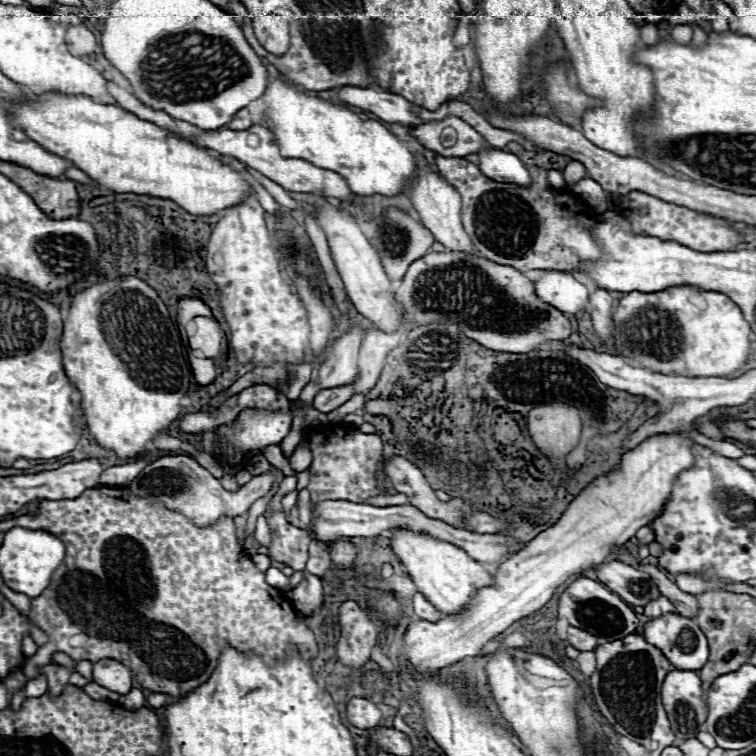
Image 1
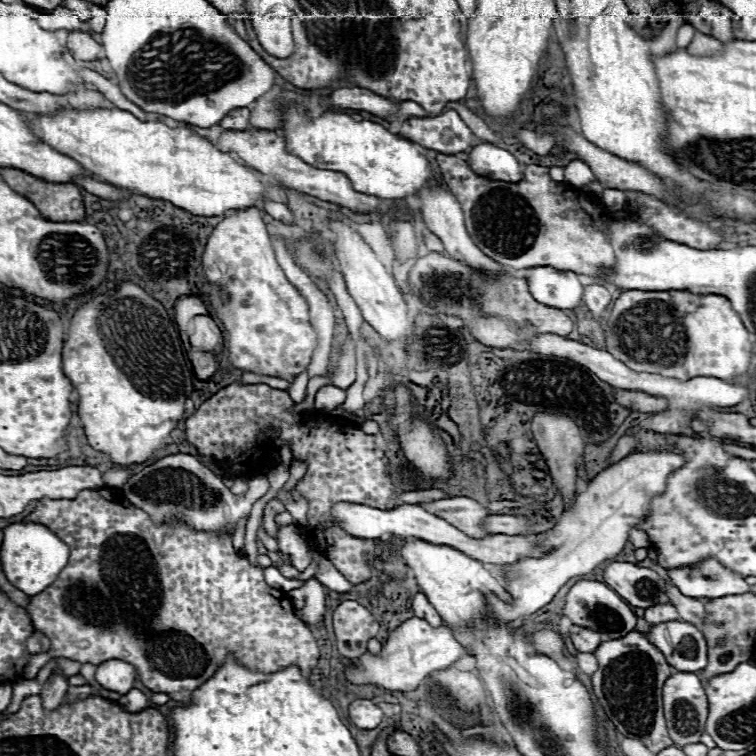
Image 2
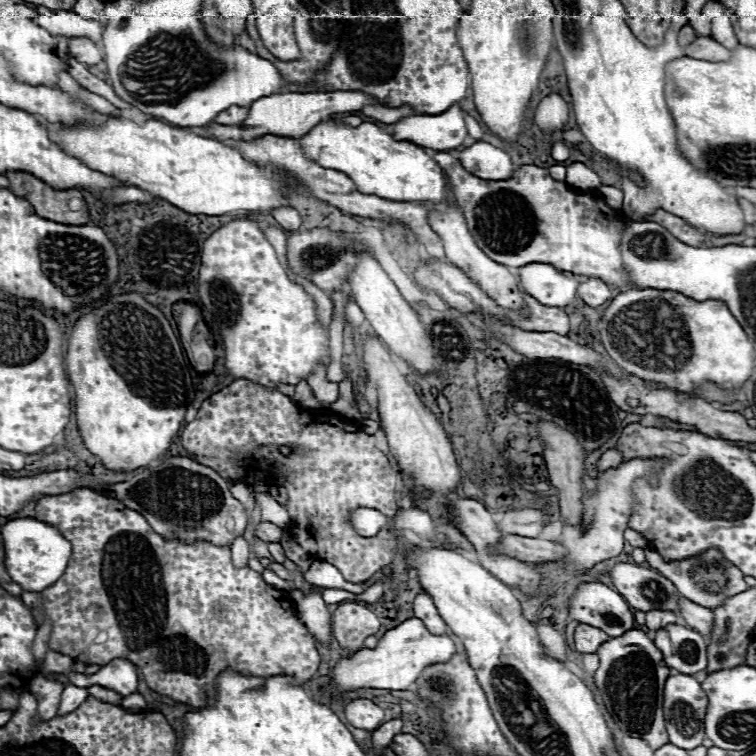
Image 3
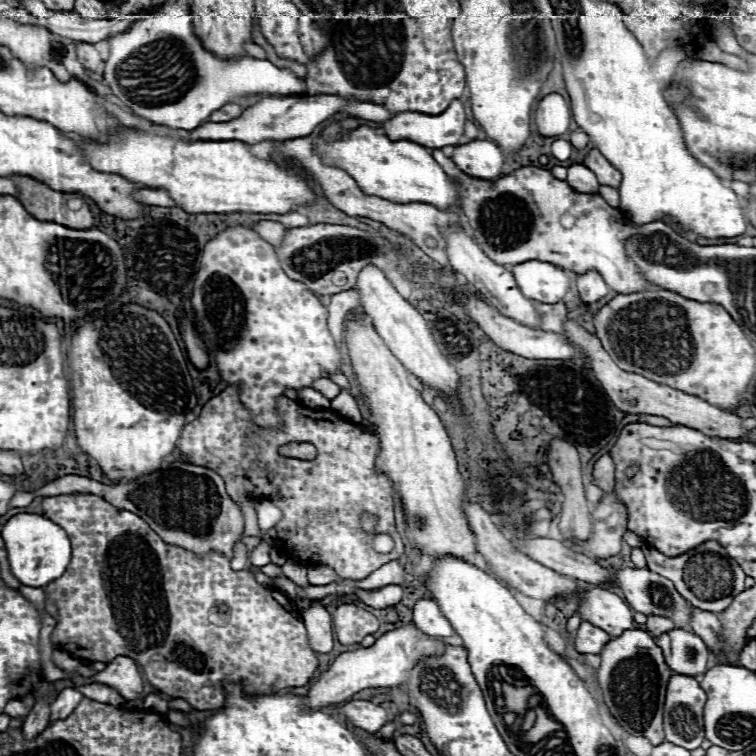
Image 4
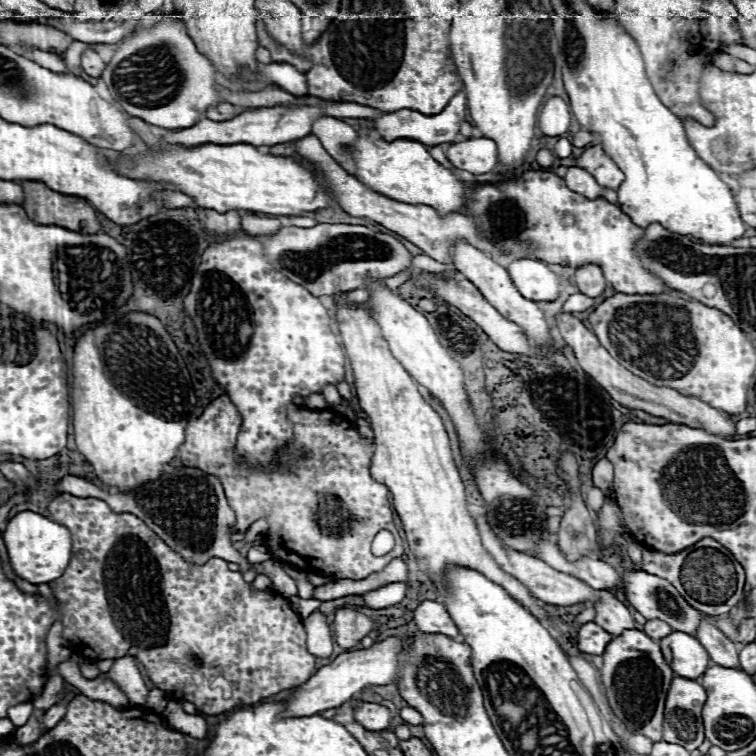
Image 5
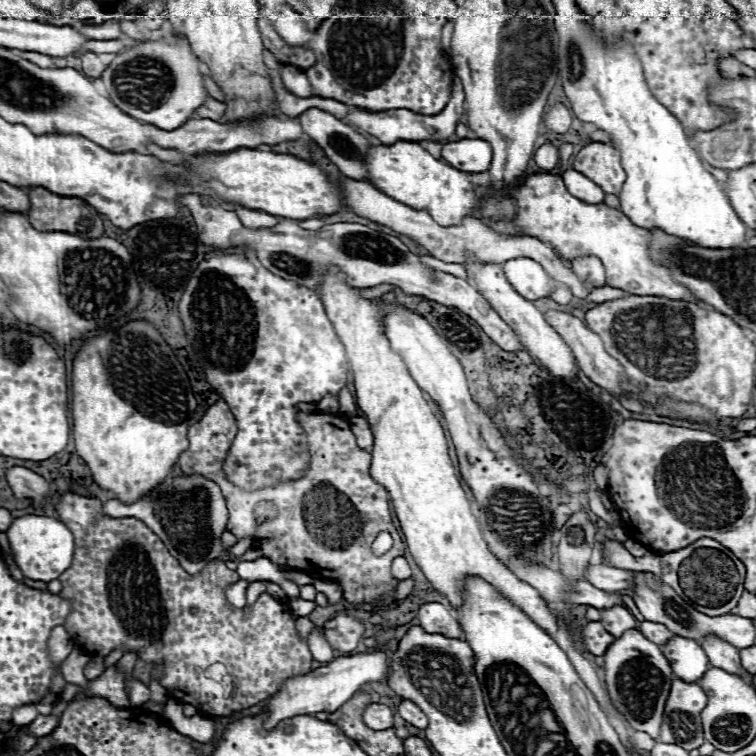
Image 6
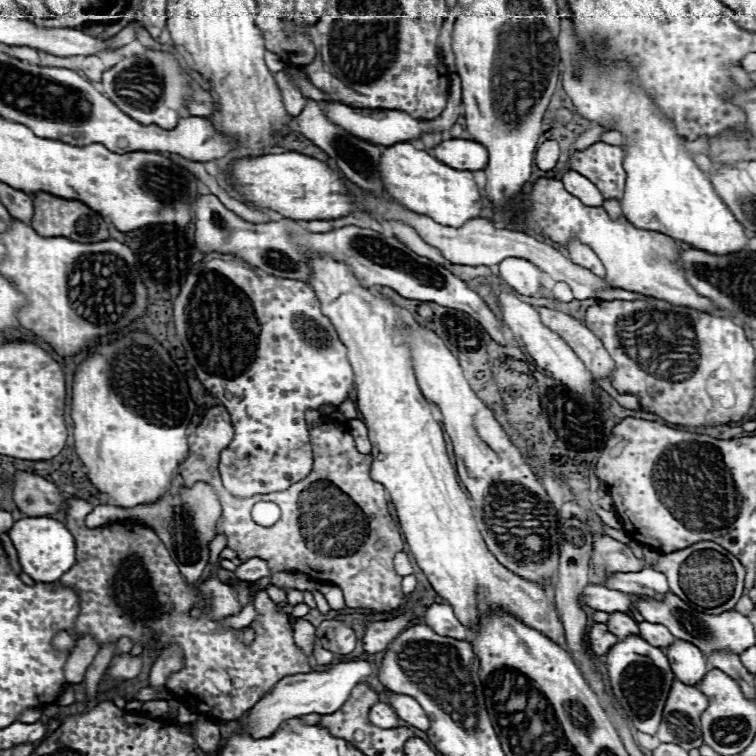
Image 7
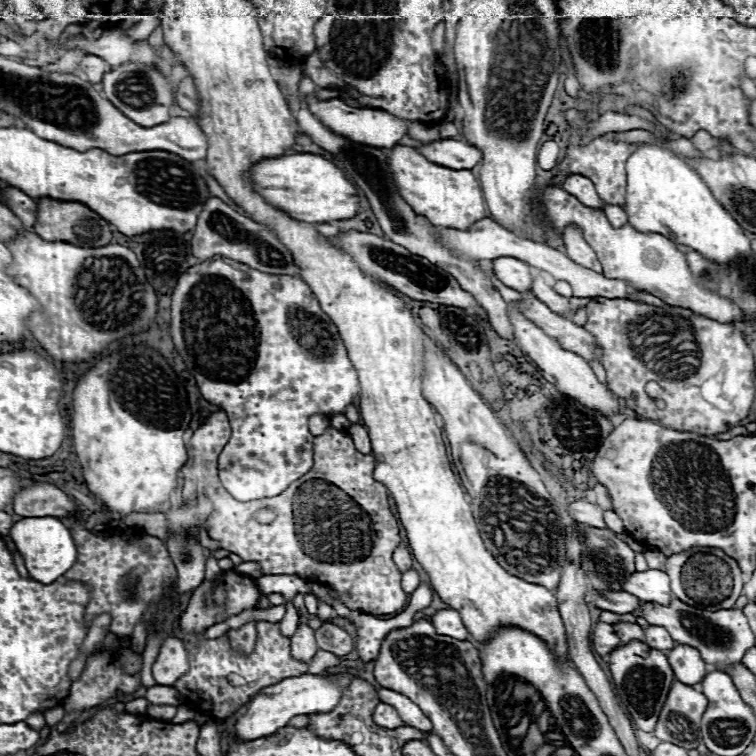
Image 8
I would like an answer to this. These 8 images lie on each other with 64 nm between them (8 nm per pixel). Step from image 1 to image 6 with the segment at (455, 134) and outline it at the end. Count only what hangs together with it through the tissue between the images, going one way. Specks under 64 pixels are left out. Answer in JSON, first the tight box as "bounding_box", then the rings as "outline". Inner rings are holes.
{"bounding_box":[346,78,464,144],"outline":[[[454,78],[454,90],[446,104],[446,108],[440,114],[434,116],[422,116],[410,110],[386,110],[386,112],[366,112],[366,110],[354,110],[346,114],[346,122],[354,128],[360,128],[372,136],[376,136],[382,144],[394,144],[398,140],[446,140],[454,134],[456,124],[460,122],[464,114],[464,90],[458,78]]]}

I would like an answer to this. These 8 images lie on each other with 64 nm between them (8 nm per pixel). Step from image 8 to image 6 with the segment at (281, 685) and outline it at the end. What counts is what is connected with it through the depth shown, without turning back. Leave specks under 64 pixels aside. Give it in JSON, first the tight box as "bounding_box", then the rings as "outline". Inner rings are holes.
{"bounding_box":[264,650,390,728],"outline":[[[370,650],[354,656],[340,656],[330,664],[312,670],[306,676],[296,676],[286,680],[280,692],[276,692],[264,710],[268,712],[266,728],[274,728],[278,722],[294,716],[310,716],[316,712],[336,712],[344,702],[348,702],[364,684],[386,682],[390,672],[390,656],[386,650]]]}

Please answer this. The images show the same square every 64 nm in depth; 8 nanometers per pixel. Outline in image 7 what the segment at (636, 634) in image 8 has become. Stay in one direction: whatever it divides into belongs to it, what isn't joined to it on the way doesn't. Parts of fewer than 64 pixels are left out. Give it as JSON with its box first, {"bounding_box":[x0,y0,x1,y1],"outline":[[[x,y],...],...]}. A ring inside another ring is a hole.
{"bounding_box":[606,612,638,640],"outline":[[[610,612],[610,618],[608,618],[606,626],[620,640],[624,640],[630,634],[638,634],[638,622],[630,614],[626,614],[626,612]]]}

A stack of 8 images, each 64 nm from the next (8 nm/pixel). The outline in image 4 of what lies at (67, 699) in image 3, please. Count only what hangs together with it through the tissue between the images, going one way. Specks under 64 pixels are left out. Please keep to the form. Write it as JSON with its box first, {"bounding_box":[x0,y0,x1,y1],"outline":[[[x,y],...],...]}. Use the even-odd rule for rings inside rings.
{"bounding_box":[50,688,84,722],"outline":[[[64,688],[58,698],[52,702],[52,718],[50,722],[54,720],[64,720],[66,716],[70,716],[70,712],[80,704],[80,700],[84,698],[84,694],[76,688]]]}

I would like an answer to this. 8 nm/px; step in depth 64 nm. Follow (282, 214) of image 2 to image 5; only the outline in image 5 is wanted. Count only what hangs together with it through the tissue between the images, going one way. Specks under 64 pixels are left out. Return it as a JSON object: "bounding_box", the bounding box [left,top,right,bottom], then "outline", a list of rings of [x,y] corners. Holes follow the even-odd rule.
{"bounding_box":[282,216,318,228],"outline":[[[284,216],[282,222],[284,222],[284,224],[294,224],[294,226],[298,226],[298,228],[312,228],[314,224],[318,224],[318,222],[316,222],[314,218],[310,218],[310,216]]]}

